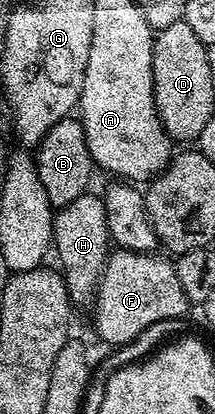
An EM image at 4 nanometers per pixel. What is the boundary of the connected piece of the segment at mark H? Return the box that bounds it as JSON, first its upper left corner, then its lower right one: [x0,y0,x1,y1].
[52,193,111,308]

